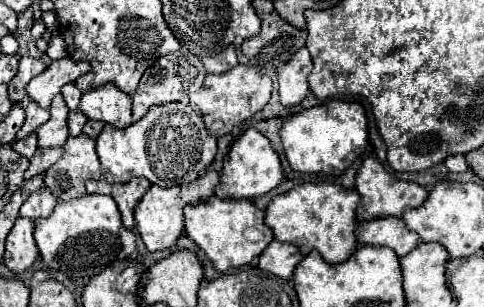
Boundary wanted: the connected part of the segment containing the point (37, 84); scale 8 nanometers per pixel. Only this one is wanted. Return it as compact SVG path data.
M62 58L52 62L44 74L38 74L28 84L28 96L42 108L48 108L52 98L60 94L64 84L74 82L78 76L86 74L90 70L88 62L76 62L72 58Z

